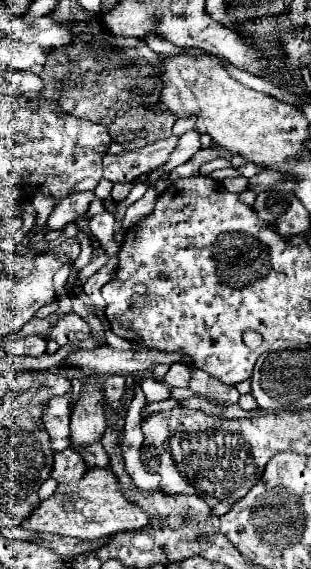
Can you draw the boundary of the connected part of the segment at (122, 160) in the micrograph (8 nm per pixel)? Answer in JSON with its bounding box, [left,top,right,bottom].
[103,137,177,183]

